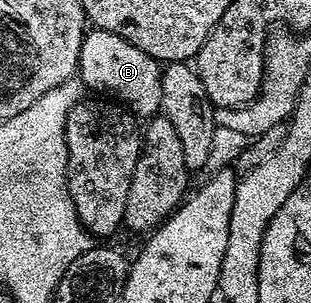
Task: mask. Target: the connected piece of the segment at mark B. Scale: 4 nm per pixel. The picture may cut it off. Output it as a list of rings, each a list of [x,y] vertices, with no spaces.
[[[94,28],[82,37],[77,75],[83,85],[89,91],[90,88],[94,91],[91,93],[101,94],[125,106],[135,117],[153,118],[159,115],[162,106],[162,69],[163,65],[144,54],[144,50],[108,30]]]

